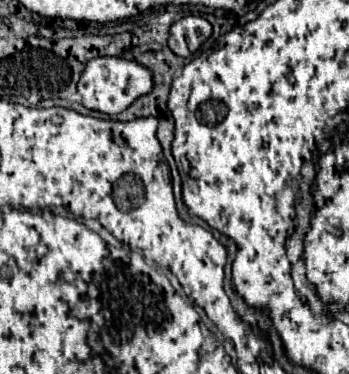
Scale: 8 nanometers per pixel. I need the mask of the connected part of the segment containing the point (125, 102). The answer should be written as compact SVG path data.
M98 56L86 64L78 80L78 92L82 94L82 104L86 108L98 110L104 114L118 114L118 112L124 112L136 98L152 92L152 72L148 72L148 68L144 68L144 64L136 60Z

